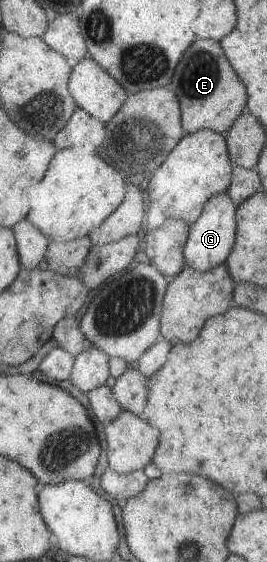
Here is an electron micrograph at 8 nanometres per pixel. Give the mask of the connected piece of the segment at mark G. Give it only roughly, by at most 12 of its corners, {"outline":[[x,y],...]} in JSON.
{"outline":[[210,196],[188,227],[185,267],[203,274],[236,241],[236,206]]}

